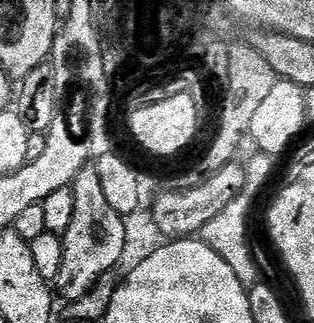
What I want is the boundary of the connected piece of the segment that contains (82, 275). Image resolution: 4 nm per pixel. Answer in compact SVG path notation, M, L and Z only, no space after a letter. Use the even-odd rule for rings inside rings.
M94 166L82 168L77 174L74 184L71 185L72 196L75 199L73 218L67 231L62 234L64 258L61 261L61 270L54 287L67 300L79 300L107 271L116 267L121 252L125 247L124 217L109 206L101 187L101 178L97 176Z

